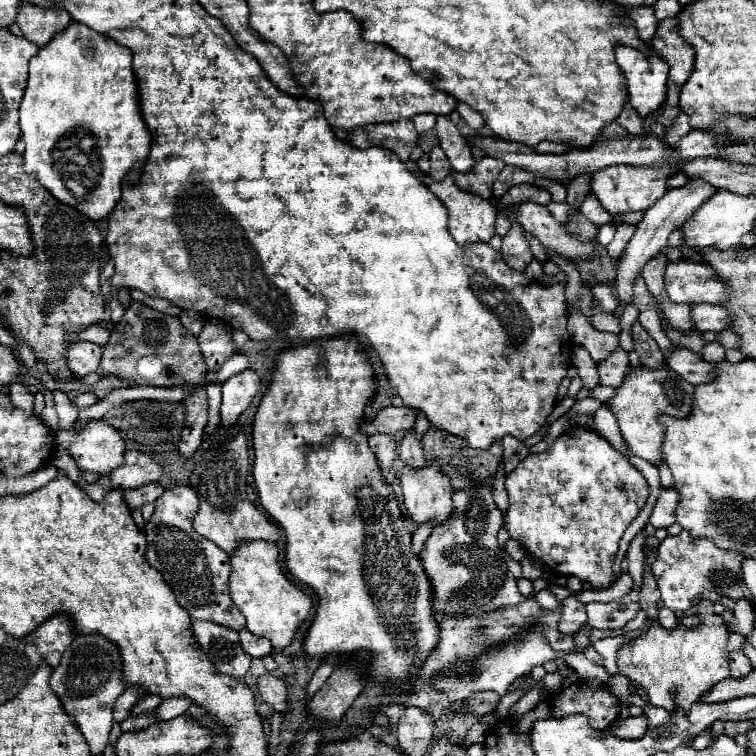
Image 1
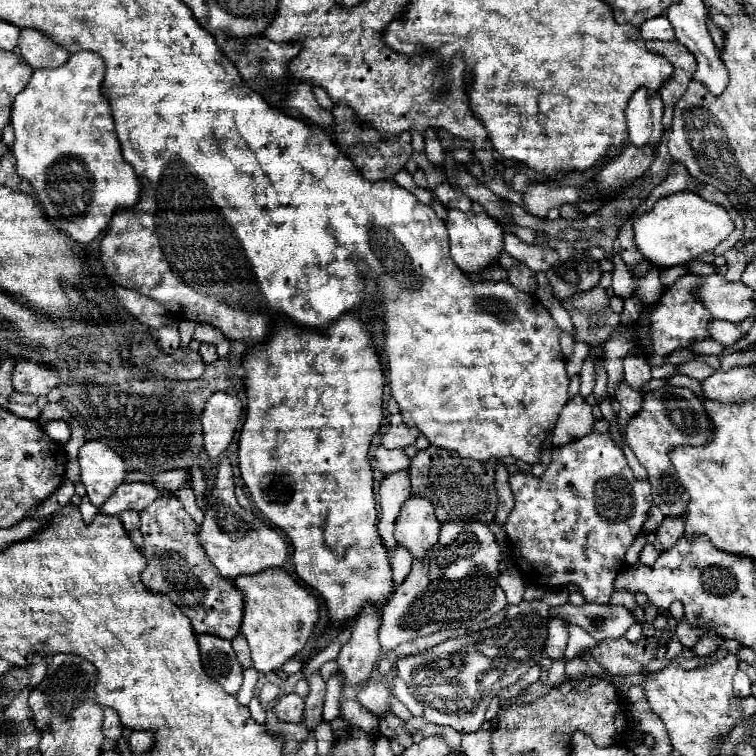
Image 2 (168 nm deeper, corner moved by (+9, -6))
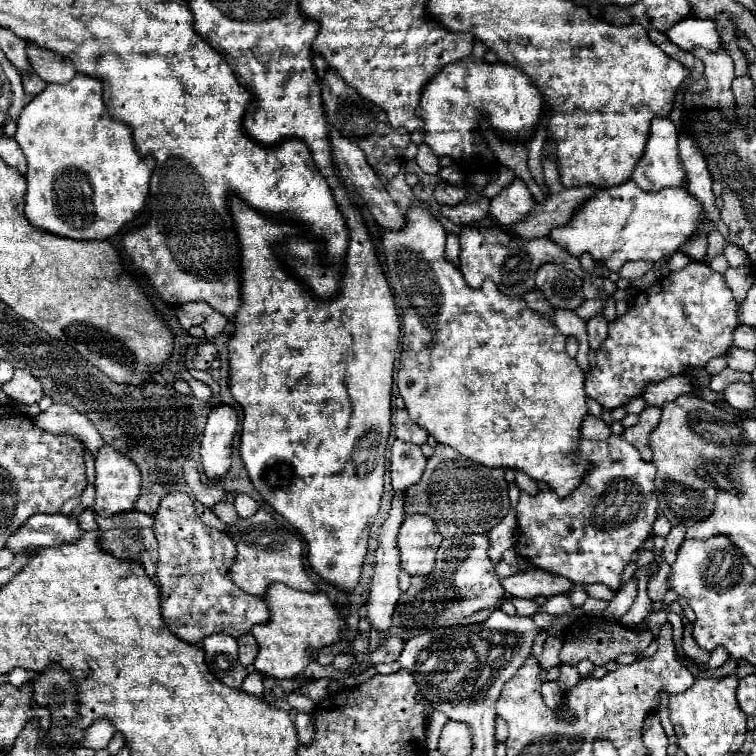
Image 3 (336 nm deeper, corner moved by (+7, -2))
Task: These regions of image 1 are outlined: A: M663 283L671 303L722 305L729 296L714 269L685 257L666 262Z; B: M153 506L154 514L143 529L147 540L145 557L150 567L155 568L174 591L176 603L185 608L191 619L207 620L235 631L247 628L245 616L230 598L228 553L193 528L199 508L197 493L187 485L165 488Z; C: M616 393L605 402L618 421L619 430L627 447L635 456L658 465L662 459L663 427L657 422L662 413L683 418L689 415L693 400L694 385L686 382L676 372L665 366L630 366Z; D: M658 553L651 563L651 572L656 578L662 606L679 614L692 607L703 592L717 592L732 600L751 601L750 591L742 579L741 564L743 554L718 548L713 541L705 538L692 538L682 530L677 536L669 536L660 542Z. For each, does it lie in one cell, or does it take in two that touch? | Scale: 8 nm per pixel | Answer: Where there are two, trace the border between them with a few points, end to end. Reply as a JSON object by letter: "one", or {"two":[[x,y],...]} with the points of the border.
{"A":"one","B":"one","C":"one","D":"one"}

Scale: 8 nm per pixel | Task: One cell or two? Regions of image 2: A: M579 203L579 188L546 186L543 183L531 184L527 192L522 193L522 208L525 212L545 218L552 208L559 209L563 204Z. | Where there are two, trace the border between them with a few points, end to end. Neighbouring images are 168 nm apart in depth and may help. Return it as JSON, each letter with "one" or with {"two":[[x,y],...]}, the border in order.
{"A":"one"}

